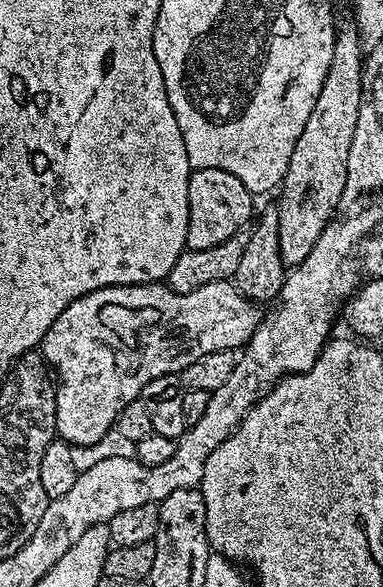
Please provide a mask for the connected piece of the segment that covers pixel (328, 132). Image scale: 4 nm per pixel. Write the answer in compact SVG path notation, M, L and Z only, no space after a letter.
M340 20L335 31L333 63L329 63L329 75L325 75L325 83L321 83L321 95L317 95L317 103L313 103L313 111L305 123L305 131L301 131L301 139L297 139L297 147L293 147L289 171L285 171L283 184L277 193L277 235L281 239L279 250L284 266L294 267L302 263L305 255L309 255L309 251L316 245L317 239L321 239L321 231L325 231L325 227L336 216L335 208L343 201L345 175L349 171L349 147L353 147L353 131L357 131L357 115L361 111L364 64L365 49L361 44L359 28L355 26L354 20Z

